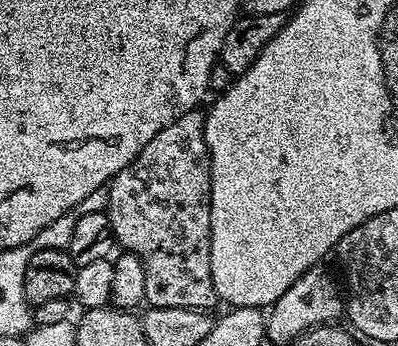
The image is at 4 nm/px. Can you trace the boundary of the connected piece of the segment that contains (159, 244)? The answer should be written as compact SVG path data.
M196 109L177 117L177 121L165 125L161 129L161 133L157 133L157 137L153 137L153 141L149 141L149 145L145 145L145 149L141 149L141 153L137 153L135 160L129 165L125 165L125 169L121 169L121 173L115 175L107 187L107 191L106 212L109 217L109 225L115 234L116 244L120 248L123 247L124 252L136 255L143 261L145 269L144 300L152 307L176 307L177 309L197 309L198 311L211 309L211 306L217 303L217 296L211 272L211 154L205 141L204 112Z

